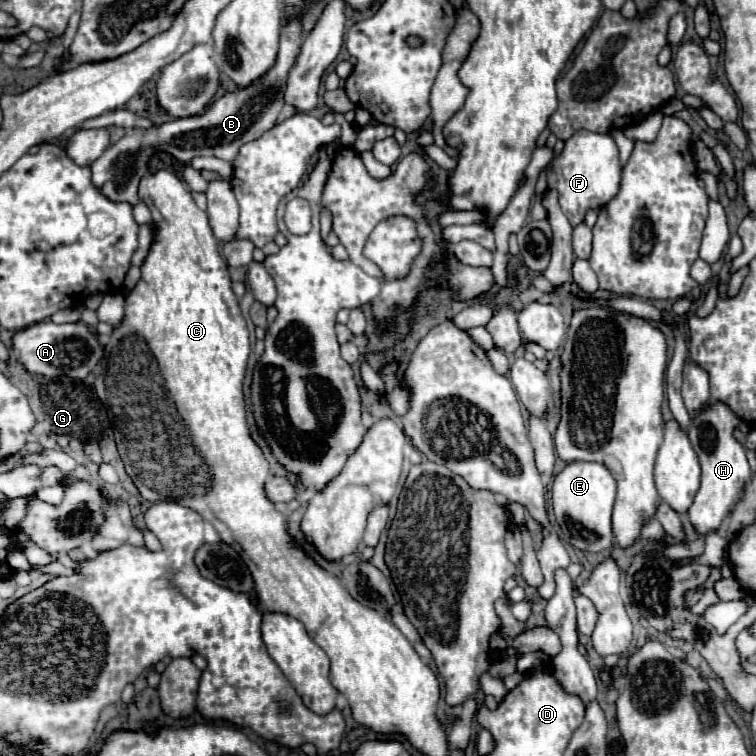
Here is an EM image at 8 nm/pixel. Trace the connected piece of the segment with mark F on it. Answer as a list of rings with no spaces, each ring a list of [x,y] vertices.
[[[576,130],[572,138],[564,142],[562,154],[552,160],[552,170],[548,174],[548,188],[556,188],[560,196],[560,208],[572,226],[584,222],[588,208],[600,208],[610,202],[620,188],[622,166],[618,160],[616,142],[608,134],[598,134],[590,130]]]

